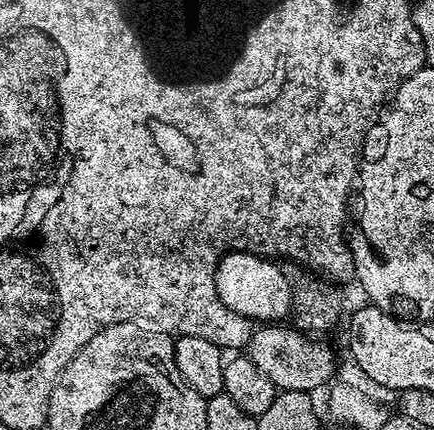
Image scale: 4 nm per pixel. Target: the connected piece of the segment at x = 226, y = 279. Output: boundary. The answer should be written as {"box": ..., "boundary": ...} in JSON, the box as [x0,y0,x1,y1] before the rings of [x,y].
{"box":[215,251,293,323],"boundary":[[[246,251],[227,252],[215,270],[215,284],[221,301],[233,312],[263,323],[275,323],[292,312],[293,285],[276,262]]]}

